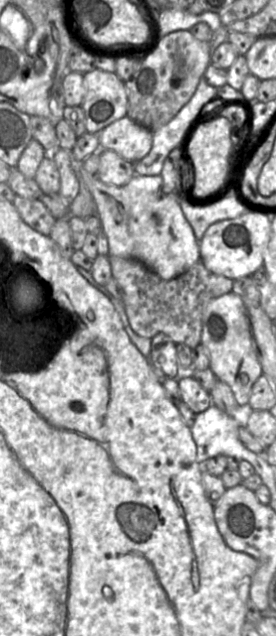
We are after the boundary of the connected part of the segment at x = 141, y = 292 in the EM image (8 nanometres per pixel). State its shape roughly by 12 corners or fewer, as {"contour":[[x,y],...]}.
{"contour":[[109,257],[133,331],[201,343],[202,316],[233,280],[199,261],[164,280]]}

